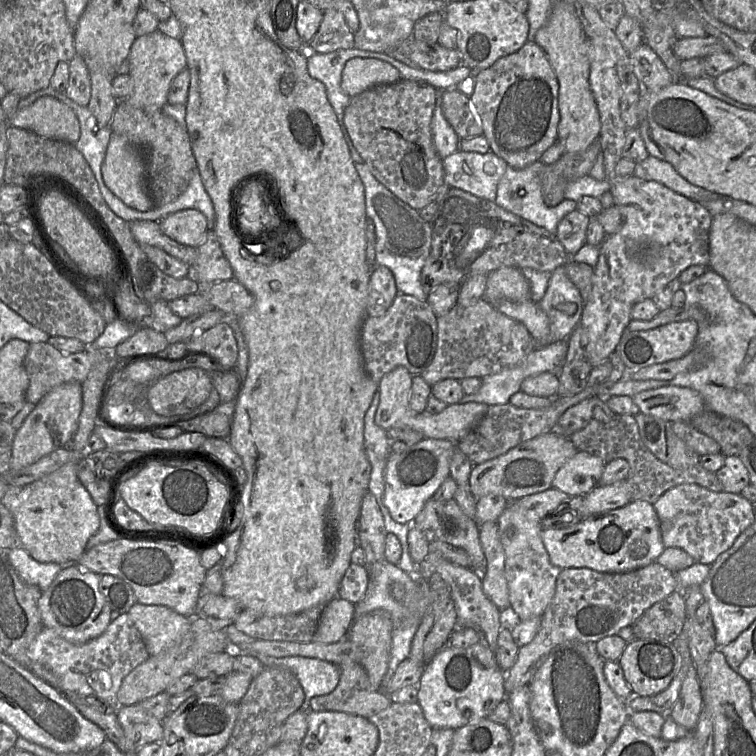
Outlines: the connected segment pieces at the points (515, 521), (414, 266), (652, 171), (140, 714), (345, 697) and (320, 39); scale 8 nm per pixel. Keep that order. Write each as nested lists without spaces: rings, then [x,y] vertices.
[[[510,501],[495,523],[505,554],[510,608],[519,621],[542,617],[555,595],[556,580],[562,569],[550,562],[541,540],[541,521],[529,519],[516,501]]]
[[[356,163],[355,168],[364,184],[366,214],[375,228],[377,265],[386,266],[392,271],[399,293],[425,301],[428,294],[421,282],[421,272],[431,252],[430,223],[421,217],[418,210],[409,206],[380,183],[366,163]]]
[[[652,156],[636,163],[633,176],[661,183],[669,189],[700,204],[721,196],[715,192],[691,184],[670,163]]]
[[[140,704],[118,706],[116,715],[127,741],[137,752],[143,746],[160,742],[163,737],[163,722],[145,710]]]
[[[345,662],[337,665],[340,669],[340,679],[337,687],[329,694],[315,696],[309,701],[309,709],[316,712],[345,712],[369,719],[371,716],[389,707],[392,700],[384,692],[373,689],[364,668],[355,662]]]
[[[332,6],[324,11],[320,27],[306,44],[314,53],[329,53],[354,47],[354,32],[349,28],[343,12]]]

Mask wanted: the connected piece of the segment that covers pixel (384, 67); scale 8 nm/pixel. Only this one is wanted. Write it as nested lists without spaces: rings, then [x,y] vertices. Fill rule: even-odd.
[[[356,57],[345,63],[341,87],[352,98],[373,86],[400,80],[400,72],[388,62],[376,58]]]

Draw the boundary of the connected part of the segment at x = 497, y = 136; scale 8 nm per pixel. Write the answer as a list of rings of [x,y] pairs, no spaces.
[[[526,42],[518,51],[501,57],[490,67],[474,73],[475,85],[470,100],[482,123],[482,135],[487,139],[490,151],[514,169],[524,169],[539,161],[542,154],[557,141],[560,119],[559,83],[543,49],[535,42]]]

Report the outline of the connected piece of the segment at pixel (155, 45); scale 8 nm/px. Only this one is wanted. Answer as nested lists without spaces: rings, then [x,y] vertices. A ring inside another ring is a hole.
[[[160,30],[136,37],[128,58],[129,75],[133,80],[132,93],[124,100],[130,105],[146,110],[161,110],[168,102],[168,92],[175,76],[187,66],[181,42]]]

